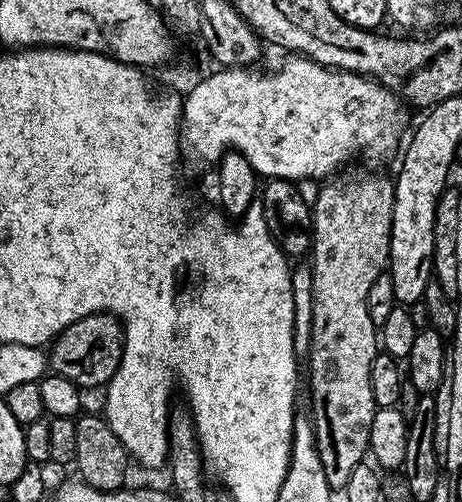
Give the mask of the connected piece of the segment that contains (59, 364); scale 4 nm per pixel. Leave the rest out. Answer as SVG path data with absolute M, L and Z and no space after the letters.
M109 313L87 315L75 323L71 323L62 333L52 338L53 353L48 354L49 369L59 374L63 379L71 379L89 391L96 385L108 386L121 362L125 346L125 330L121 322Z

